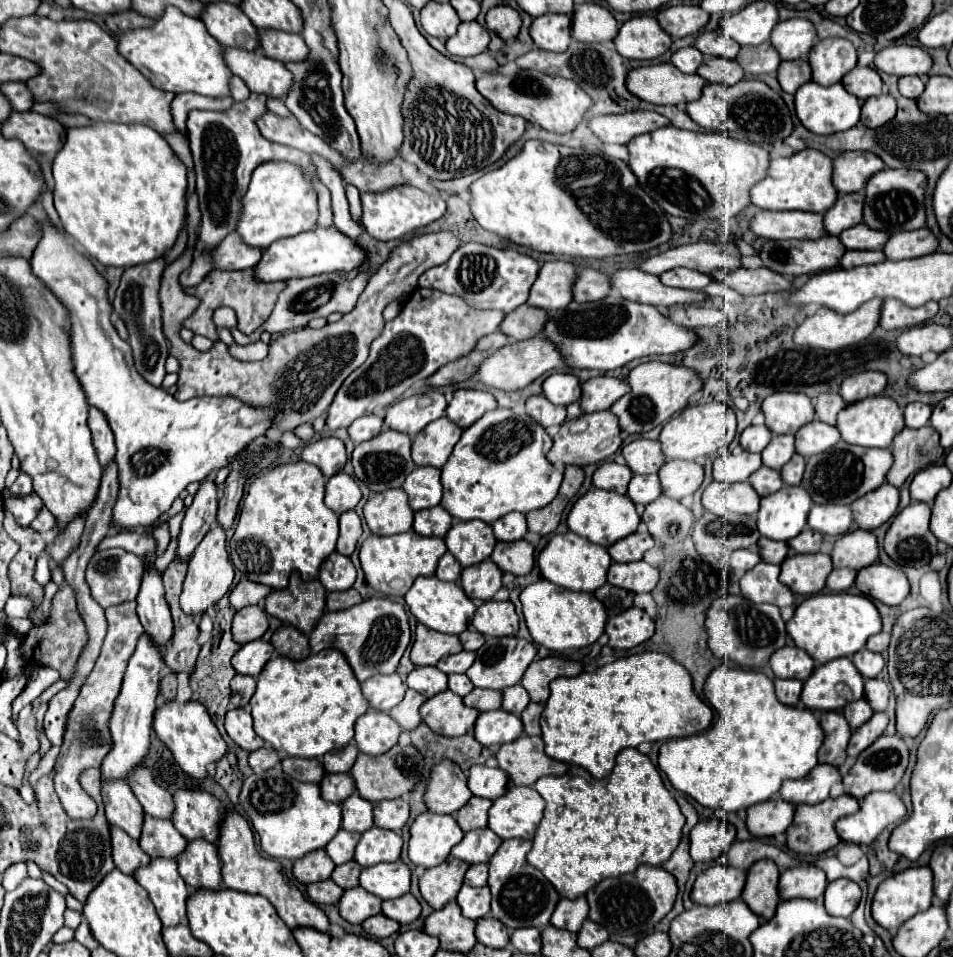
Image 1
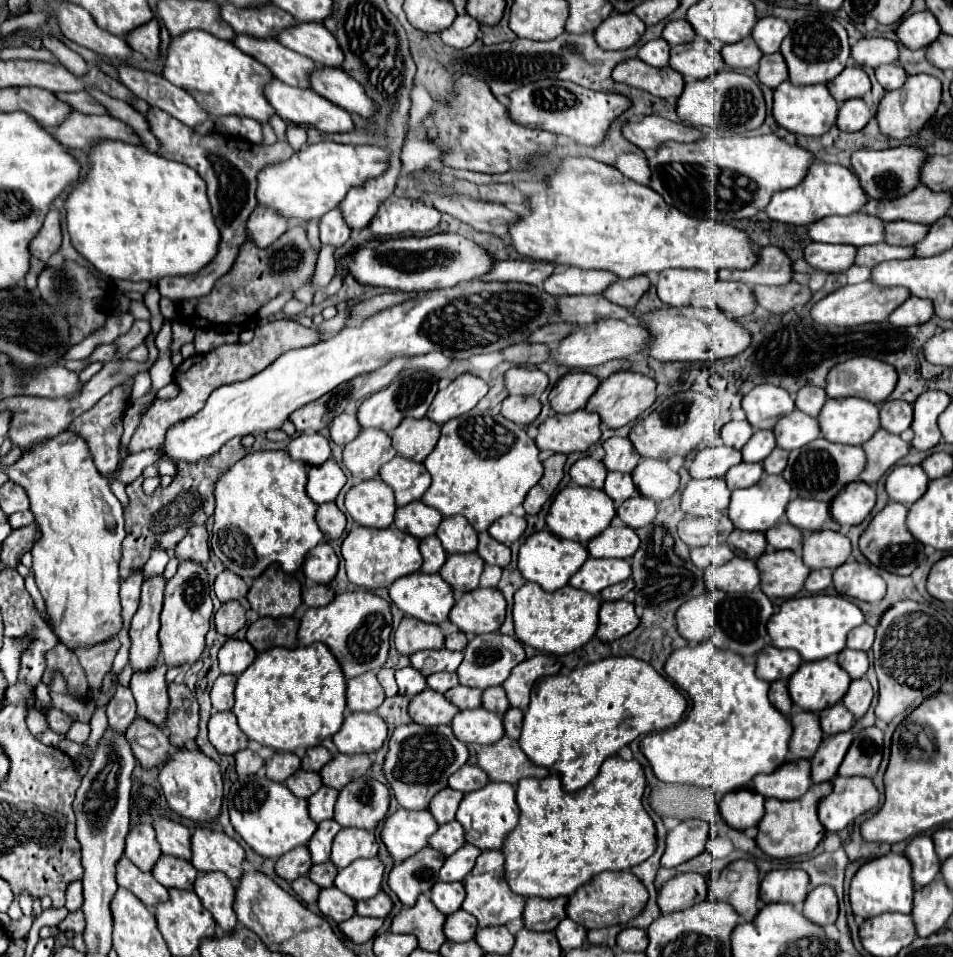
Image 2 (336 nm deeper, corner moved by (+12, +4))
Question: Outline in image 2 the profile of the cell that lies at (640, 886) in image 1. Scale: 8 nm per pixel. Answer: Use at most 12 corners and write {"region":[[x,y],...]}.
{"region":[[630,871],[582,885],[566,913],[586,929],[628,923],[648,901]]}

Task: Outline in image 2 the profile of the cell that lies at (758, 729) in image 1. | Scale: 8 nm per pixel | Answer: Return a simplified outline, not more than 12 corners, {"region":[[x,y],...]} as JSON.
{"region":[[712,641],[664,673],[692,713],[640,749],[664,783],[728,793],[772,773],[792,727]]}

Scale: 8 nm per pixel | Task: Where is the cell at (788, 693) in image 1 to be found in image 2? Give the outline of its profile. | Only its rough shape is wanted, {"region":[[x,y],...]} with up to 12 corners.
{"region":[[784,681],[770,683],[770,703],[790,715],[792,699]]}

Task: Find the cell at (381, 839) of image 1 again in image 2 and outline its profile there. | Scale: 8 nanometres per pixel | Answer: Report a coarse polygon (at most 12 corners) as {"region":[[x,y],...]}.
{"region":[[340,829],[330,861],[342,869],[360,857],[376,857],[370,831]]}

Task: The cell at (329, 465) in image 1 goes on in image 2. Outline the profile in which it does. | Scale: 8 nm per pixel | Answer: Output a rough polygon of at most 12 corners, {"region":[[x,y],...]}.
{"region":[[302,433],[288,453],[310,467],[330,457],[330,443],[320,433]]}

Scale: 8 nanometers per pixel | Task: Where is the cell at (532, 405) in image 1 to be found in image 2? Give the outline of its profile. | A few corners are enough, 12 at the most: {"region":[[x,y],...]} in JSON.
{"region":[[506,397],[502,411],[518,425],[530,425],[540,413],[536,397]]}

